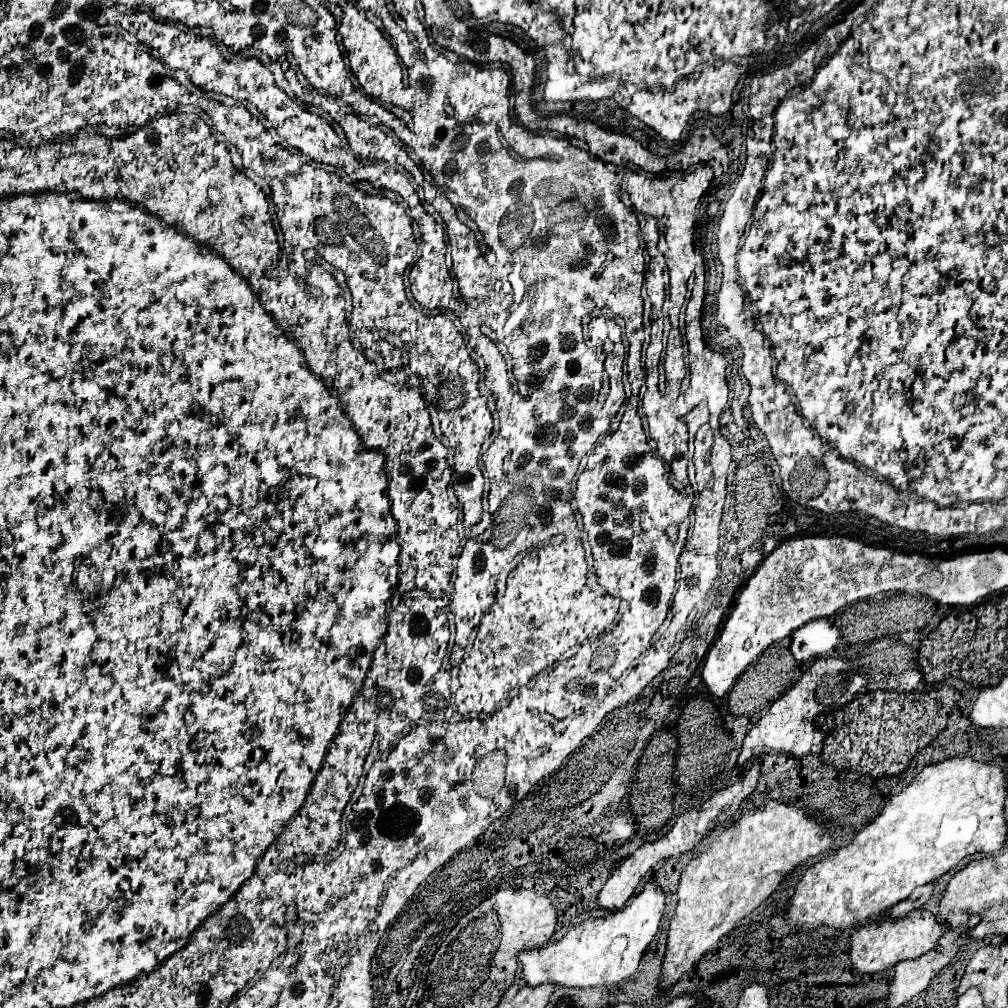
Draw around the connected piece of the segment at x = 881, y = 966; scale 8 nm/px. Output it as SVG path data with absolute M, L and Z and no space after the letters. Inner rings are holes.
M916 909L900 919L888 919L860 927L858 933L852 935L852 947L850 947L852 965L862 973L880 973L904 959L916 959L936 947L938 939L946 933L946 927L948 925L944 921L938 921L926 909Z

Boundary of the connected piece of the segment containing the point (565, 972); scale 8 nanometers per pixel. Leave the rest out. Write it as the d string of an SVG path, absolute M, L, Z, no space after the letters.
M648 881L624 909L574 925L568 935L552 945L520 953L518 959L522 965L522 979L532 987L548 981L566 987L602 987L628 979L636 973L646 947L652 943L658 931L664 915L664 903L666 895L660 885Z

